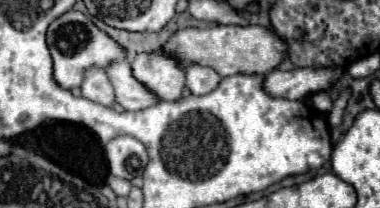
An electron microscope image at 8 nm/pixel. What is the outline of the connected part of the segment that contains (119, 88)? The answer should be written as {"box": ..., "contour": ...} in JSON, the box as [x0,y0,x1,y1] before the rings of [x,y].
{"box":[104,61,158,111],"contour":[[[112,61],[108,67],[104,67],[104,71],[114,87],[116,103],[120,103],[126,111],[140,111],[158,103],[158,97],[134,81],[128,61]]]}

